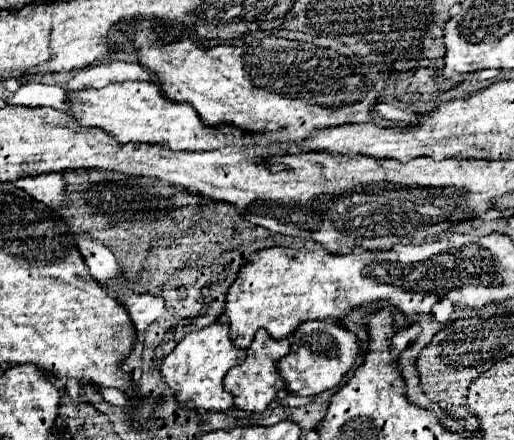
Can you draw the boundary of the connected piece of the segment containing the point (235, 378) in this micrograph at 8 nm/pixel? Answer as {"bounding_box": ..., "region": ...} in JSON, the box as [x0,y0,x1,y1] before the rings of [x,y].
{"bounding_box":[225,329,291,411],"region":[[[259,329],[255,333],[255,339],[247,349],[247,357],[245,357],[243,365],[231,367],[225,375],[225,389],[229,393],[233,393],[235,407],[245,409],[245,411],[265,411],[267,405],[279,395],[279,391],[281,391],[281,395],[285,393],[287,385],[277,369],[277,361],[289,353],[289,347],[291,347],[289,339],[277,341],[277,339],[269,337],[269,333],[265,329]]]}

